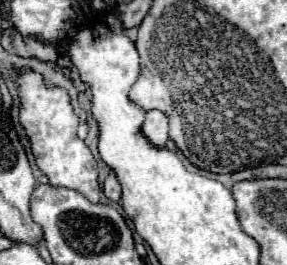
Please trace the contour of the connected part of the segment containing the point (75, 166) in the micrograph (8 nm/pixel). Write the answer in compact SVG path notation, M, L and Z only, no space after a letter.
M24 67L16 73L16 87L20 97L20 125L24 127L32 155L36 157L38 169L48 177L54 187L68 187L80 191L92 203L100 201L98 187L98 163L86 143L76 135L78 115L72 107L72 97L64 87L46 87L44 77L30 67Z

